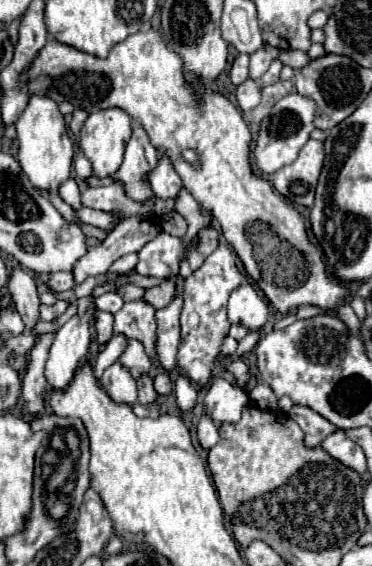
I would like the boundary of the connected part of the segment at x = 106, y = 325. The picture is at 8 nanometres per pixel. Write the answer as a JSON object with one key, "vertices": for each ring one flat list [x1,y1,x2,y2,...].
{"vertices":[[106,311,96,313,96,331,98,331,96,341,98,343,106,343,112,337,112,323,114,323,112,313,106,313]]}

